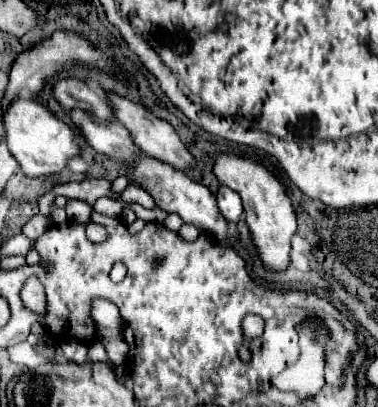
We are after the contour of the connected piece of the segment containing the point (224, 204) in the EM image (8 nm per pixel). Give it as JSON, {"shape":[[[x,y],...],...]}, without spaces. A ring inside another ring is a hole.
{"shape":[[[220,187],[216,193],[216,205],[220,215],[226,219],[226,223],[238,223],[240,215],[242,215],[242,201],[236,195],[236,191],[228,189],[228,187]]]}

